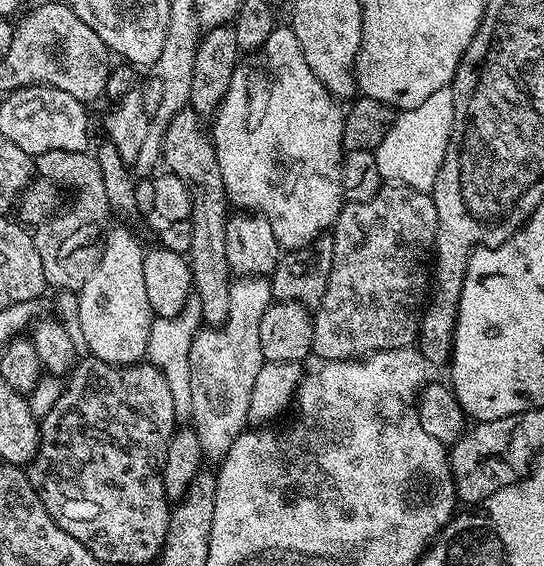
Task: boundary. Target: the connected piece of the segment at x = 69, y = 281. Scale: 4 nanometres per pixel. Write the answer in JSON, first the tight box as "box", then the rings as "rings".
{"box":[32,149,110,293],"rings":[[[50,149],[50,153],[35,156],[34,171],[37,176],[52,180],[61,189],[73,187],[76,190],[72,195],[72,204],[69,207],[67,204],[51,219],[39,224],[32,240],[38,249],[38,257],[42,257],[45,284],[49,288],[61,287],[64,293],[79,292],[98,265],[102,240],[110,223],[104,174],[95,154],[66,149]]]}

